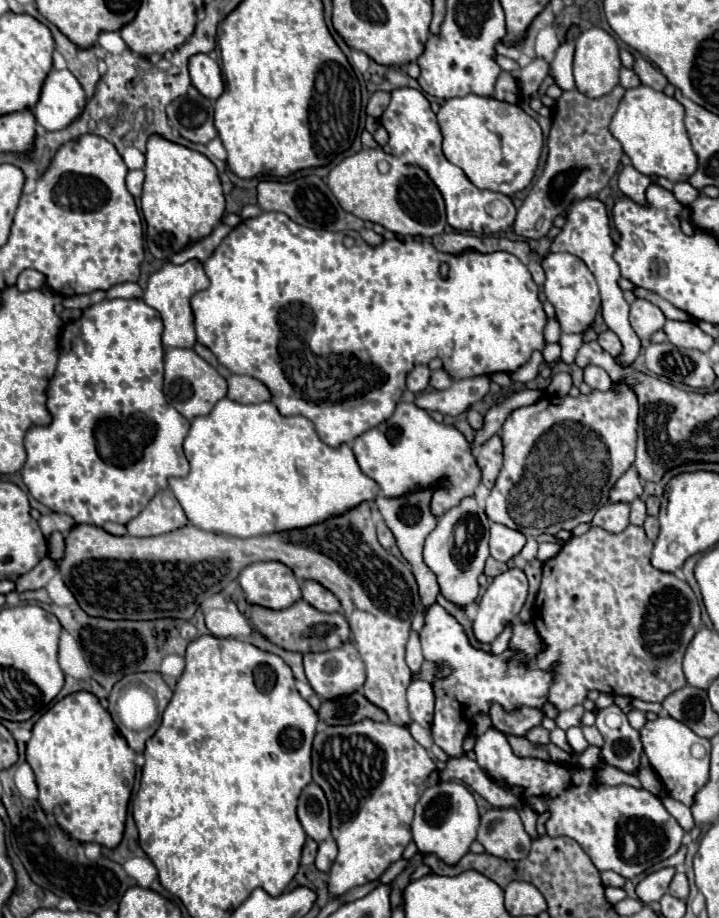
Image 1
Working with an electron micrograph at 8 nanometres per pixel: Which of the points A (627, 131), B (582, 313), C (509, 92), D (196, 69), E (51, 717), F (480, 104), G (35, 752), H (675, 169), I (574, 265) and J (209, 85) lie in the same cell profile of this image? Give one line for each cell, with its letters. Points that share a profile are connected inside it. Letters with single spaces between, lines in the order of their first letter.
A H
B I
C
D J
E G
F

